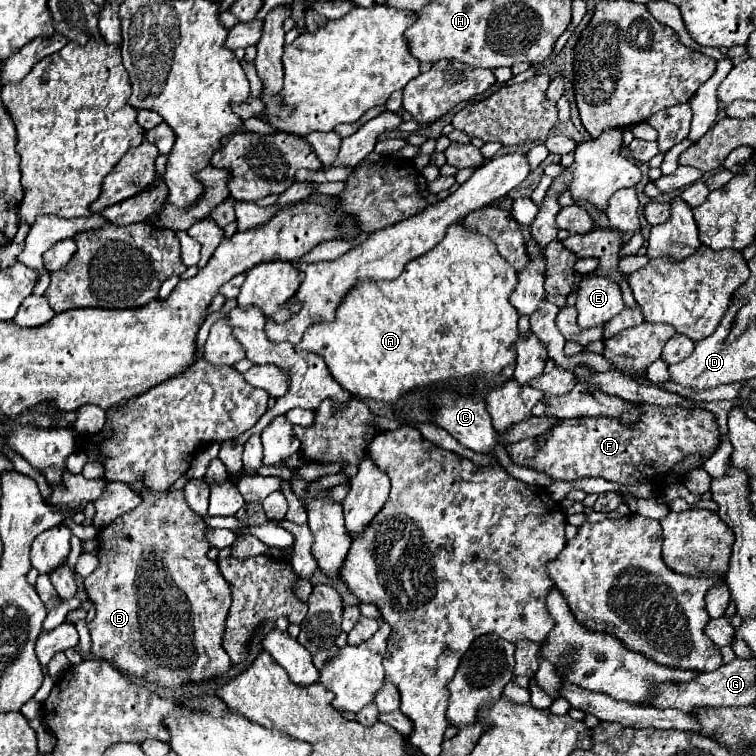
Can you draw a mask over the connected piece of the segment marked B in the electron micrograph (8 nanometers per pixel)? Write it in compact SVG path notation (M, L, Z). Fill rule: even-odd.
M132 484L130 488L142 496L142 502L98 532L100 564L84 578L86 592L96 602L96 618L88 624L92 654L114 664L128 676L142 676L166 688L228 672L230 658L222 648L222 634L230 608L230 588L218 570L218 562L208 558L210 544L206 536L178 536L206 534L208 526L188 506L184 490L168 488L166 492L150 492L142 484Z

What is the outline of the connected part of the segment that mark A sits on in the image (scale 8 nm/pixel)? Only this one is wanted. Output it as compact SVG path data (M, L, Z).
M452 224L440 244L408 262L396 280L358 280L336 308L336 320L312 324L294 348L322 356L332 378L352 396L384 402L396 402L404 392L450 376L500 374L516 360L514 344L520 336L518 312L508 300L514 286L516 270L502 260L496 244L480 232L468 232L464 224Z

